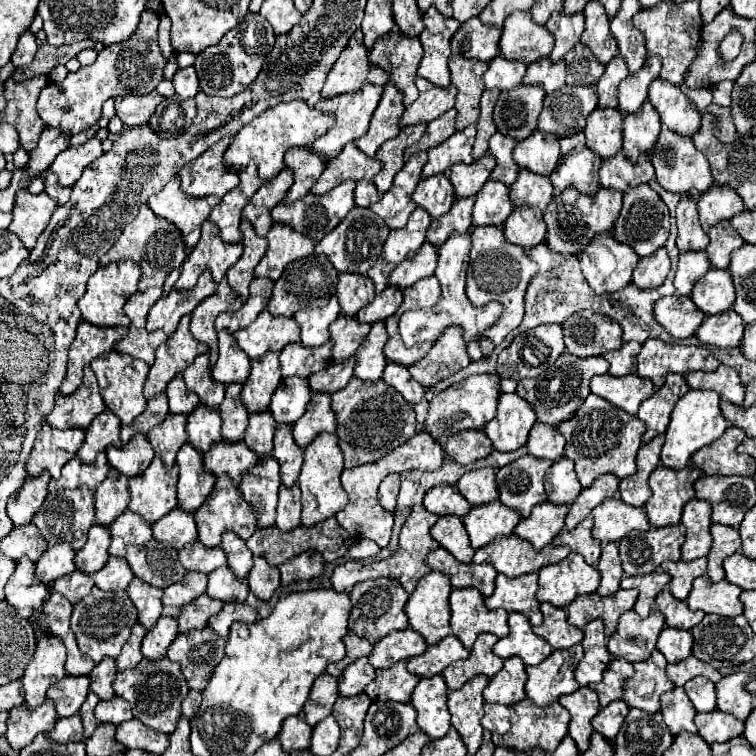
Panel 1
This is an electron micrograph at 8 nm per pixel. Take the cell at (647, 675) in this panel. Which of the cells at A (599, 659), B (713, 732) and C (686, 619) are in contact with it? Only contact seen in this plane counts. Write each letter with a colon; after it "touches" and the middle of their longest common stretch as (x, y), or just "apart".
A: apart
B: apart
C: apart

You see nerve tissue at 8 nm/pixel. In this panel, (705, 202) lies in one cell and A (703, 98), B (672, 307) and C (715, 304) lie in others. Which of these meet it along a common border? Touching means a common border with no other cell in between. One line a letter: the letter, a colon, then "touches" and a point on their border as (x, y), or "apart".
A: apart
B: apart
C: apart

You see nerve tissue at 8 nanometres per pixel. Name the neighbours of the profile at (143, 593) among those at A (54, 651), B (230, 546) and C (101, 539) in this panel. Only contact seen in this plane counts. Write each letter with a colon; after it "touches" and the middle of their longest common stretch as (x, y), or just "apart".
A: apart
B: apart
C: apart

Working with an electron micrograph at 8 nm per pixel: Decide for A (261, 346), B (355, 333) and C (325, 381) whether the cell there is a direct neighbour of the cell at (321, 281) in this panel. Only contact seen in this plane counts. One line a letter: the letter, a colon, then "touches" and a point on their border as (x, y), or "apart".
A: touches (277, 316)
B: apart
C: apart

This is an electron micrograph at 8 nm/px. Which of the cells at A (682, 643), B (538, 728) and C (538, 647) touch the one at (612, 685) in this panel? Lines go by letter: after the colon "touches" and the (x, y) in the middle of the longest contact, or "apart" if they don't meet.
A: apart
B: apart
C: apart

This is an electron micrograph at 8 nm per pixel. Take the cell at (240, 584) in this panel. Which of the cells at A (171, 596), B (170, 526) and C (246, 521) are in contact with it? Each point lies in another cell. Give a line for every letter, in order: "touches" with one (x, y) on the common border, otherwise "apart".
A: touches (206, 584)
B: apart
C: apart

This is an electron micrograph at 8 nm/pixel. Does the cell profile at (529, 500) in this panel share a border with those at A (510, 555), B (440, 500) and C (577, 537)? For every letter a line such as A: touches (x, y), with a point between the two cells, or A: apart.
A: apart
B: apart
C: apart

